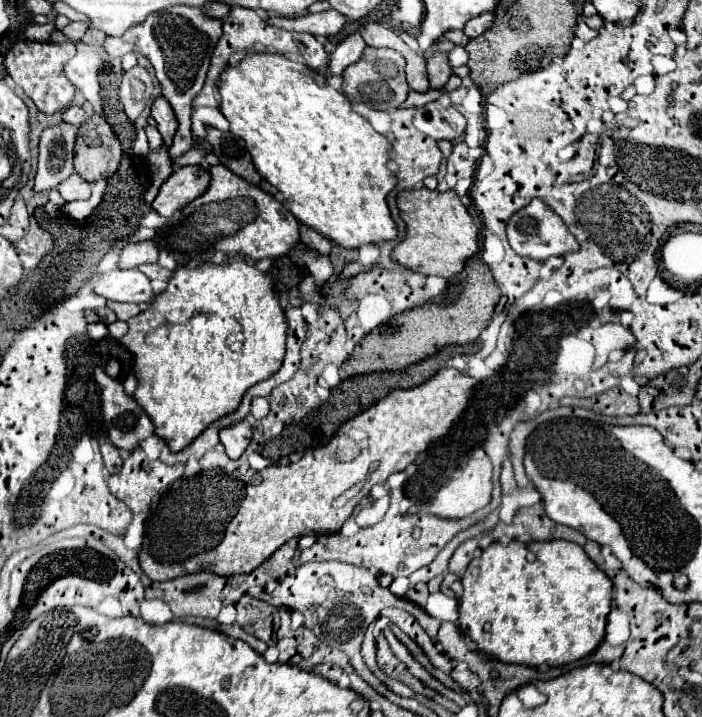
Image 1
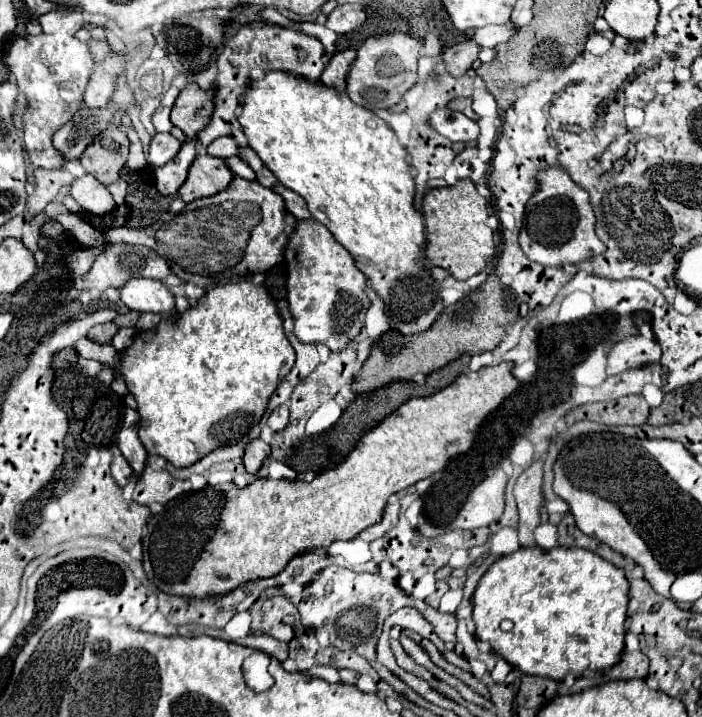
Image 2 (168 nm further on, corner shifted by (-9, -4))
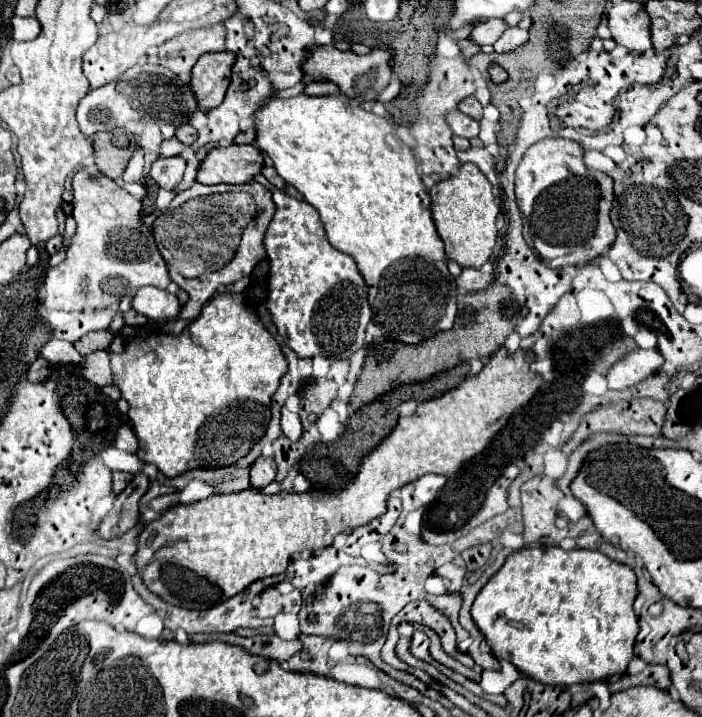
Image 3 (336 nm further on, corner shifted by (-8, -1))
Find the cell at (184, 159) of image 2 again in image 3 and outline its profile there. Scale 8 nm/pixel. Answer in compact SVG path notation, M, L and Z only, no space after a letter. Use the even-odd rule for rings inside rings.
M183 157L157 159L151 167L151 175L153 175L155 183L167 191L177 189L177 185L183 181L183 173L185 173L185 159Z

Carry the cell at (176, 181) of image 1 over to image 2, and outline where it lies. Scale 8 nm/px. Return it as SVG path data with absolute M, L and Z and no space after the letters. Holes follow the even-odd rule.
M202 154L194 158L188 172L188 180L180 186L178 196L186 204L190 204L192 200L214 196L216 192L224 190L230 180L232 172L228 170L222 158L212 158L208 154Z

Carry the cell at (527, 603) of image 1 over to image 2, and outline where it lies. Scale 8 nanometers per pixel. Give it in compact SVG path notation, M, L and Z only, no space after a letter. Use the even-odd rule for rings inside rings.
M532 546L518 548L516 552L498 558L486 570L474 592L472 620L476 624L476 636L482 642L488 642L490 648L514 668L520 668L526 674L562 680L566 674L578 674L586 668L604 670L620 658L626 632L626 606L628 580L624 570L584 548L556 546L552 550L542 550ZM506 618L514 622L510 632L500 630L500 622Z

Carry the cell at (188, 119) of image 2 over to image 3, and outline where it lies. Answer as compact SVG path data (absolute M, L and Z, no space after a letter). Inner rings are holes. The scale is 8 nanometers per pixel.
M213 51L205 53L197 61L197 65L193 67L191 87L201 107L213 109L223 101L231 81L231 67L235 59L237 55L231 51Z

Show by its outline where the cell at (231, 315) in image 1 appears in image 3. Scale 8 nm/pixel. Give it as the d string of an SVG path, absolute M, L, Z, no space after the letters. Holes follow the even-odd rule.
M221 293L217 297L213 297L201 311L201 315L191 323L191 327L187 327L187 331L183 331L181 335L167 335L167 333L153 333L147 339L141 337L133 337L125 343L125 351L123 353L109 353L111 355L111 371L113 371L113 385L119 387L121 397L129 403L129 419L131 419L131 427L137 435L139 441L139 449L137 449L137 457L143 463L153 463L157 465L157 469L165 475L165 477L177 477L185 471L191 469L215 469L215 467L227 467L237 463L241 457L245 457L251 447L265 435L269 419L271 419L271 395L275 393L275 389L279 387L279 379L285 375L287 371L287 361L285 355L279 347L279 343L269 335L269 331L259 323L255 311L251 307L245 305L243 295L229 295L229 293Z

